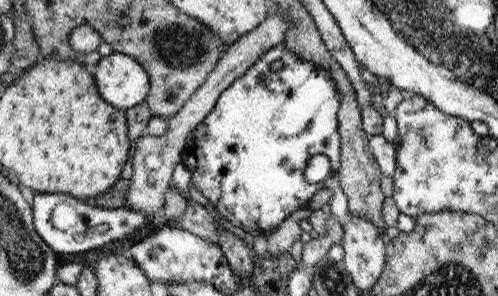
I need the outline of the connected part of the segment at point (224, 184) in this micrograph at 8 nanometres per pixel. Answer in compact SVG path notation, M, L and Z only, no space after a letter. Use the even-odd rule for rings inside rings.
M281 43L267 50L243 77L222 93L218 105L186 139L181 163L190 168L195 187L228 223L253 236L260 236L260 232L275 232L282 221L300 207L307 206L318 192L316 183L309 183L303 175L311 157L327 155L331 171L336 173L341 169L341 132L338 130L341 105L342 95L331 73L325 67L299 59L285 43Z

